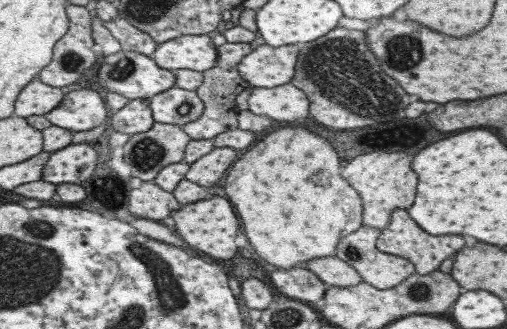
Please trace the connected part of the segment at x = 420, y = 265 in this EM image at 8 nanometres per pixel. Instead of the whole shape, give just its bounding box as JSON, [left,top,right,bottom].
[375,208,464,275]

